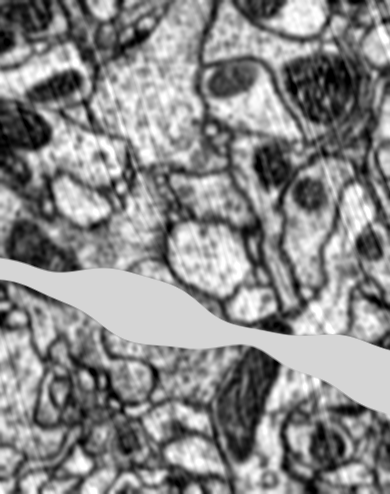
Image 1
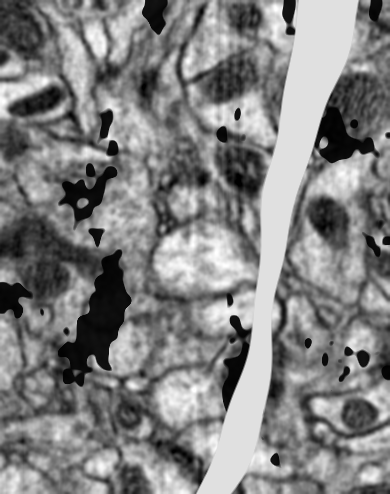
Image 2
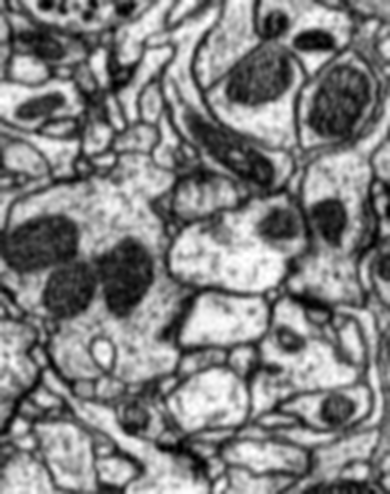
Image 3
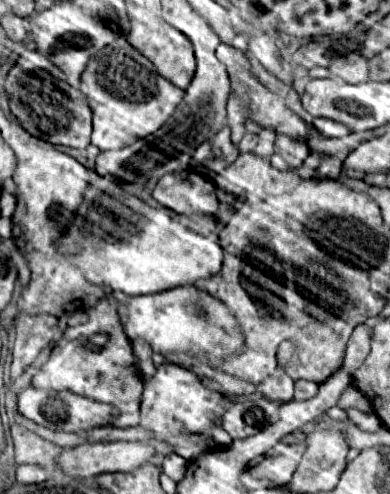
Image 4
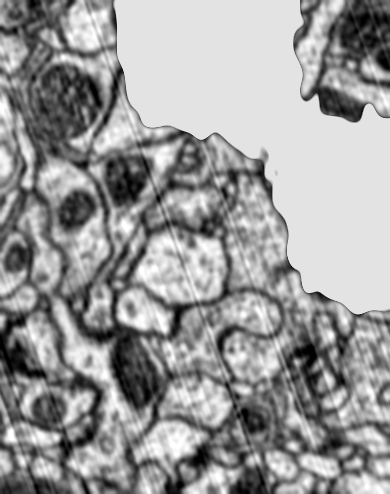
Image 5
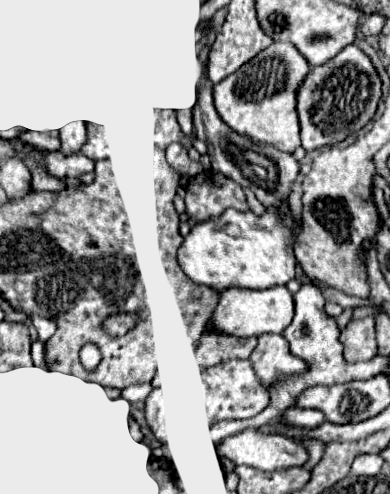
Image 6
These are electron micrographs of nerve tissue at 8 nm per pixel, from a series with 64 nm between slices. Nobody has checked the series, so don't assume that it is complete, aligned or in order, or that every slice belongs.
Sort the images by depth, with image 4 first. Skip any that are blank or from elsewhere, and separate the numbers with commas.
4, 3, 6, 2, 5, 1

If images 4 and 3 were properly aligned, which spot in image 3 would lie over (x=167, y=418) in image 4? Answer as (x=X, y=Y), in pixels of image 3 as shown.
(x=222, y=418)

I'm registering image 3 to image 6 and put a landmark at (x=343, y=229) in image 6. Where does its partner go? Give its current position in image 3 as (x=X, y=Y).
(x=334, y=232)

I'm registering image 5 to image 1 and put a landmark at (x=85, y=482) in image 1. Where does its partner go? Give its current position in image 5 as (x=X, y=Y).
(x=296, y=462)

